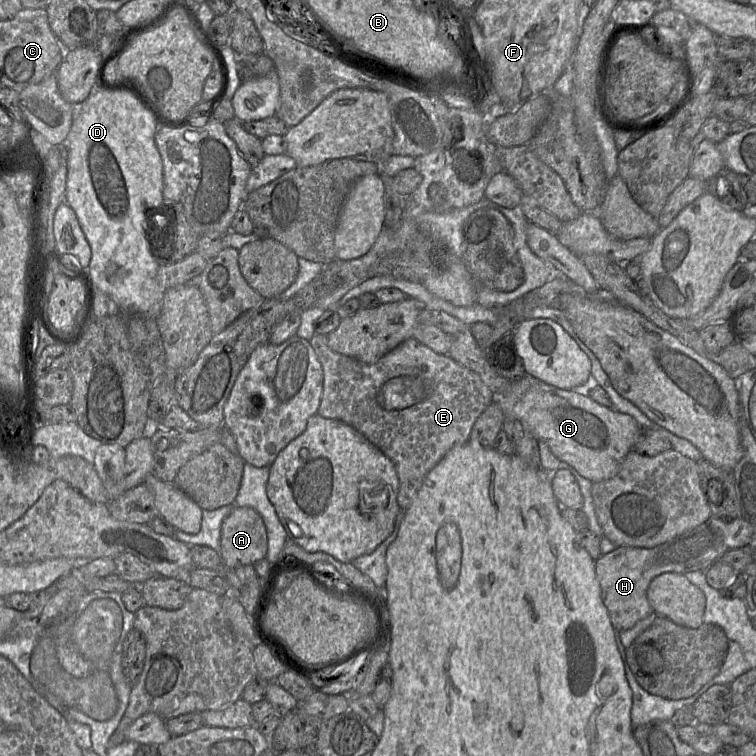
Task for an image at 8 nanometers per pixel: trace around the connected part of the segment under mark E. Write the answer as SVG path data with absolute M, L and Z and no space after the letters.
M315 333L309 342L323 369L323 393L318 413L324 418L336 419L353 427L365 436L373 445L379 448L393 462L399 477L398 504L400 510L406 511L416 498L428 473L452 448L469 441L475 421L493 402L492 390L481 380L477 373L462 366L449 355L435 352L413 337L406 339L397 347L381 356L374 363L363 363L355 358L333 351L328 346L327 335L325 334Z

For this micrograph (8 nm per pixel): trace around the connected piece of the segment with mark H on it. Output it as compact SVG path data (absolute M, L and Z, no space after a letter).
M712 515L696 528L656 547L619 546L601 555L595 561L595 570L613 627L618 631L630 629L654 612L647 598L647 589L656 576L666 572L685 575L696 570L705 571L727 551L747 546L754 533L755 528L741 517L726 522Z

